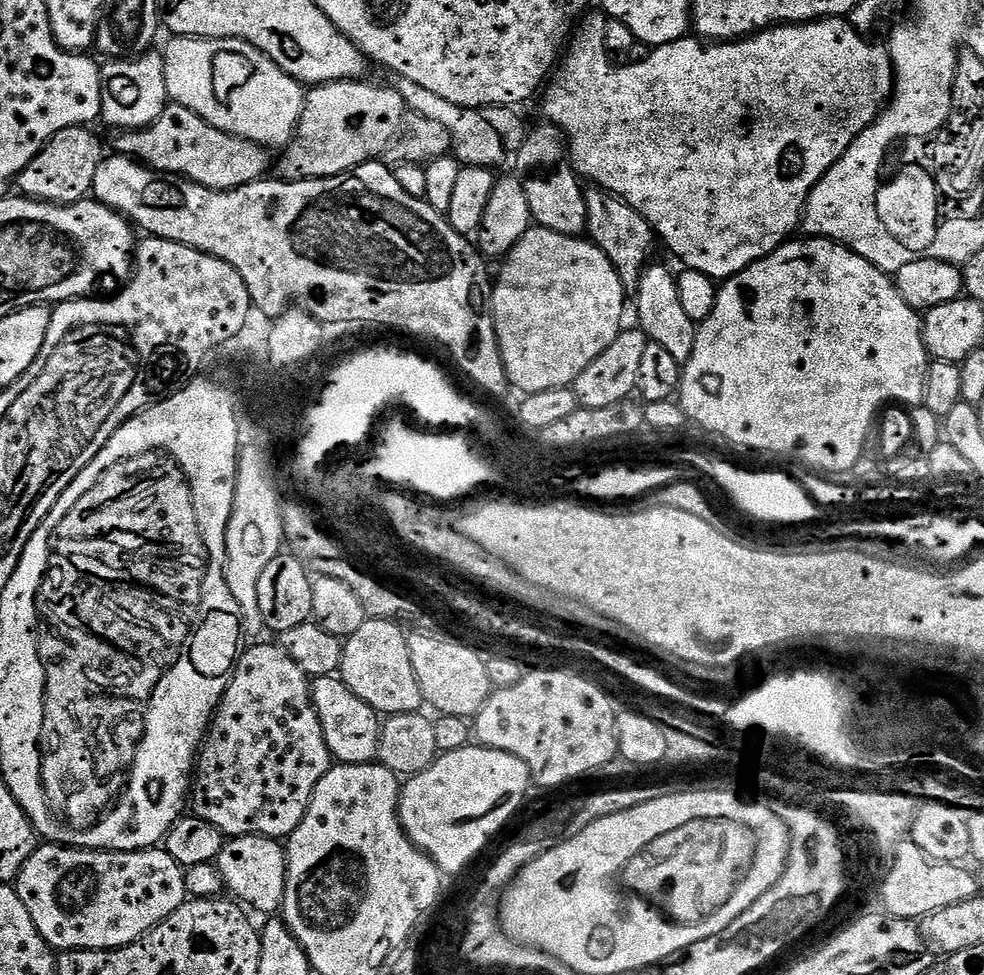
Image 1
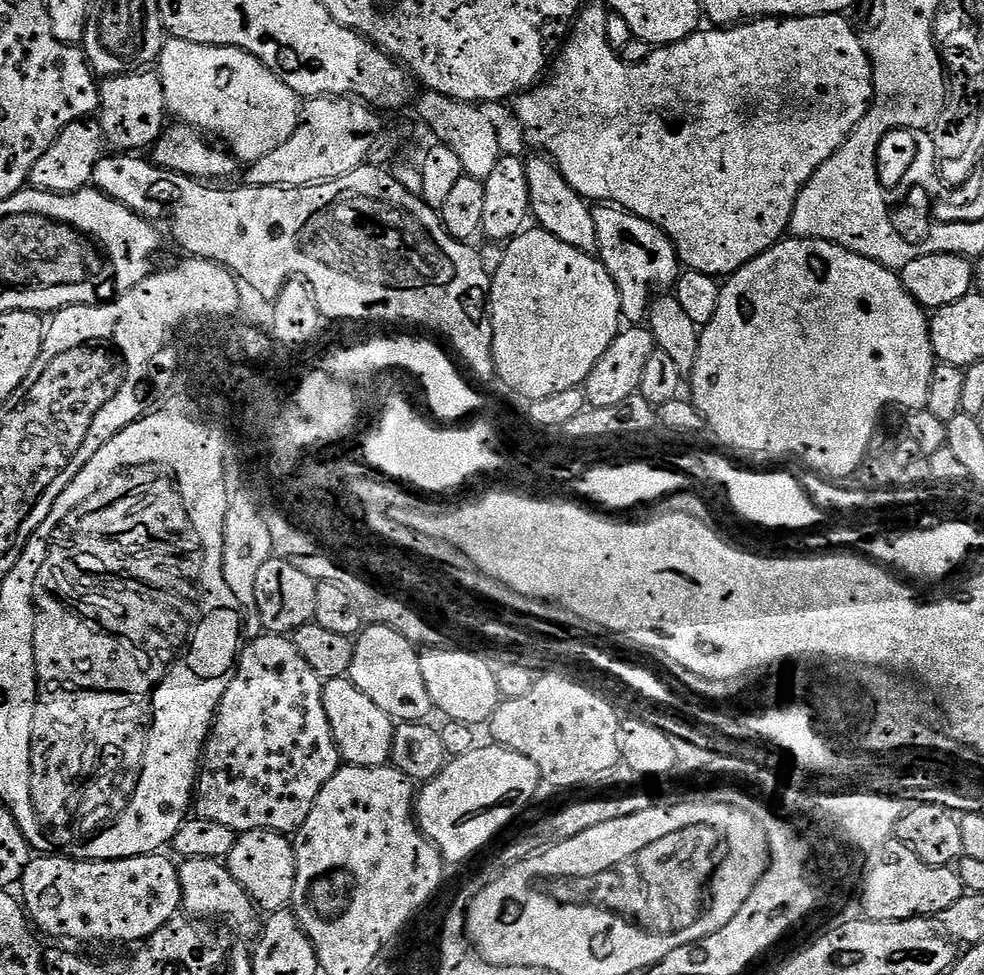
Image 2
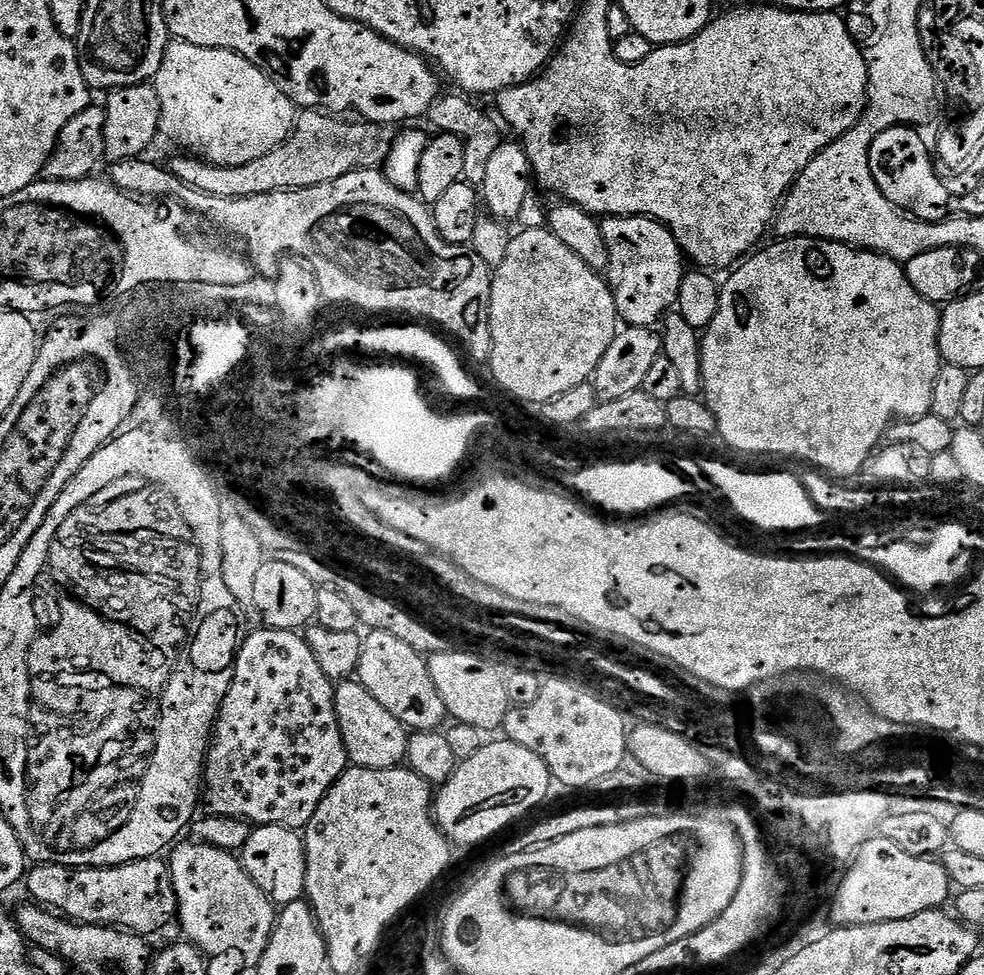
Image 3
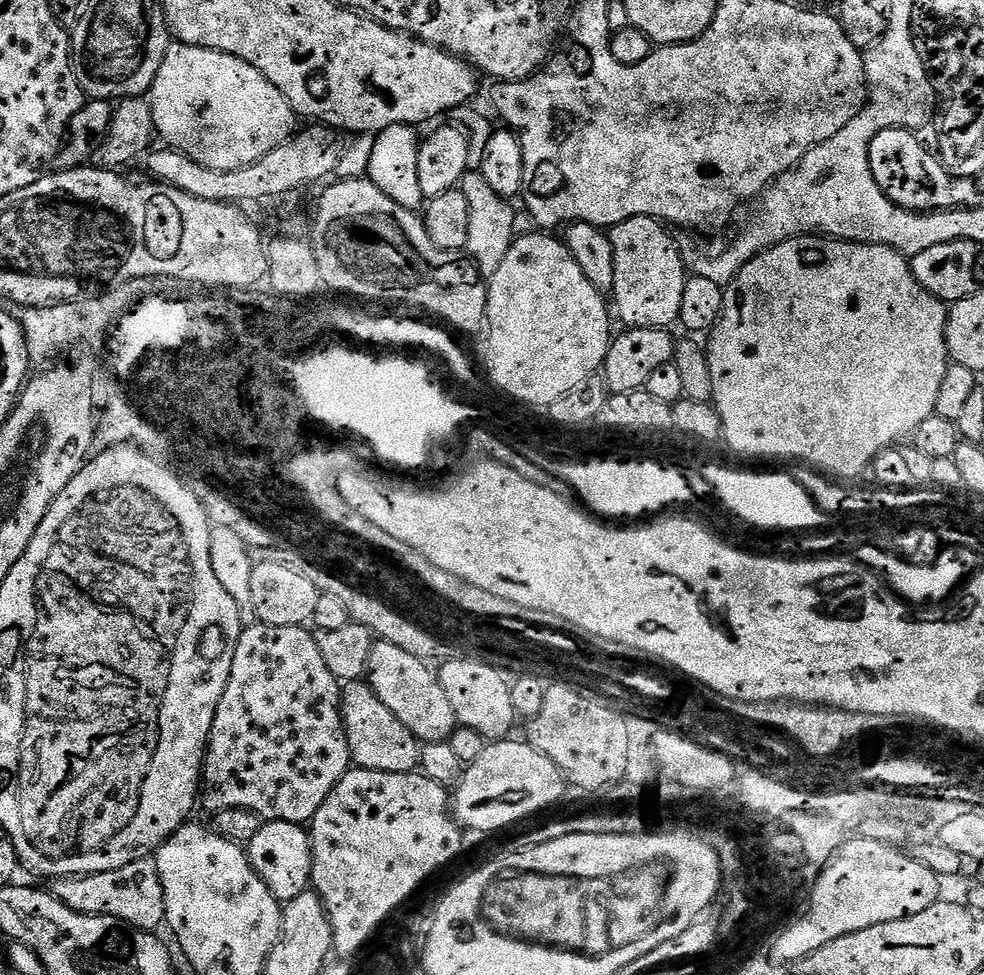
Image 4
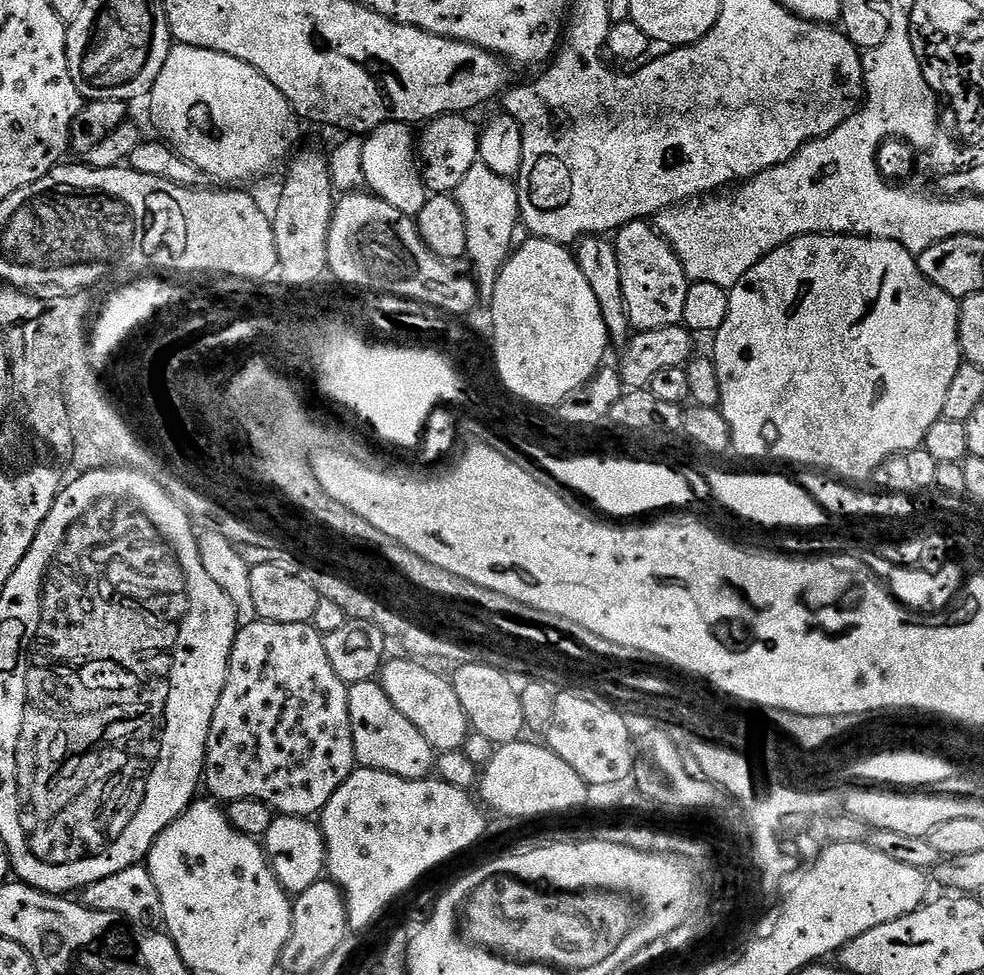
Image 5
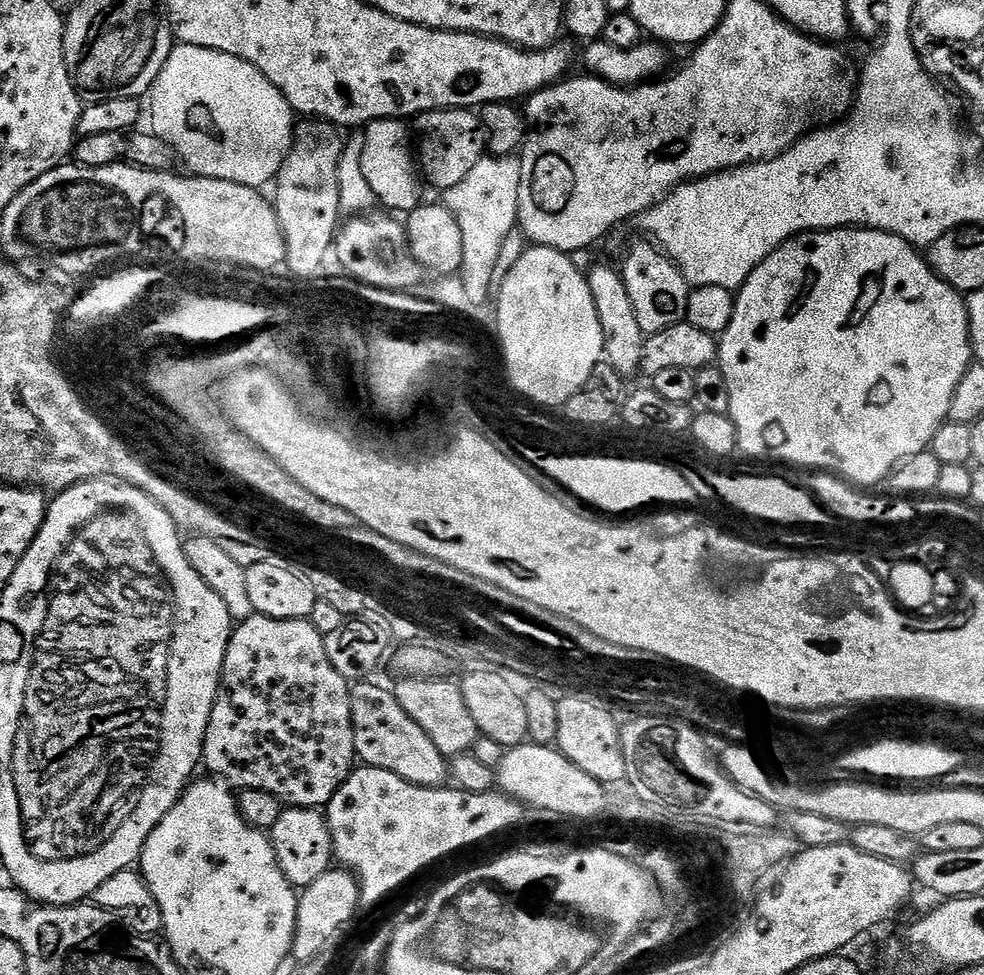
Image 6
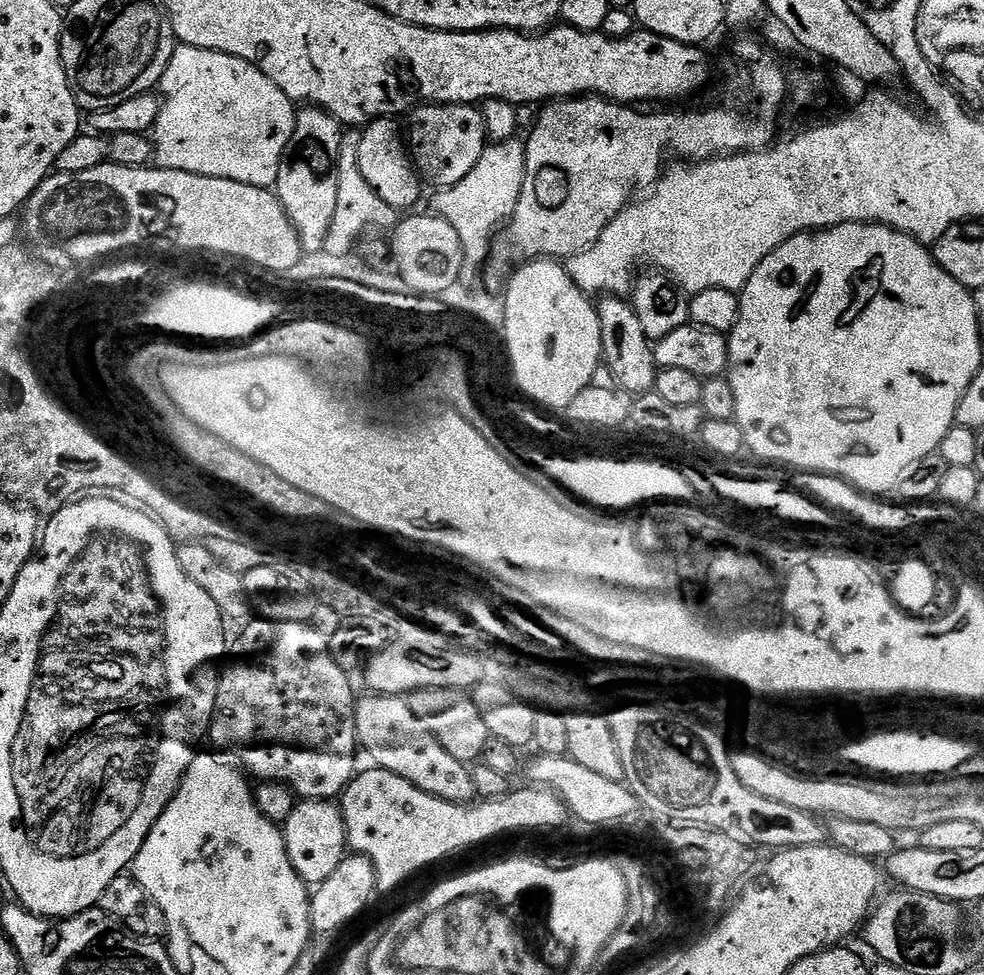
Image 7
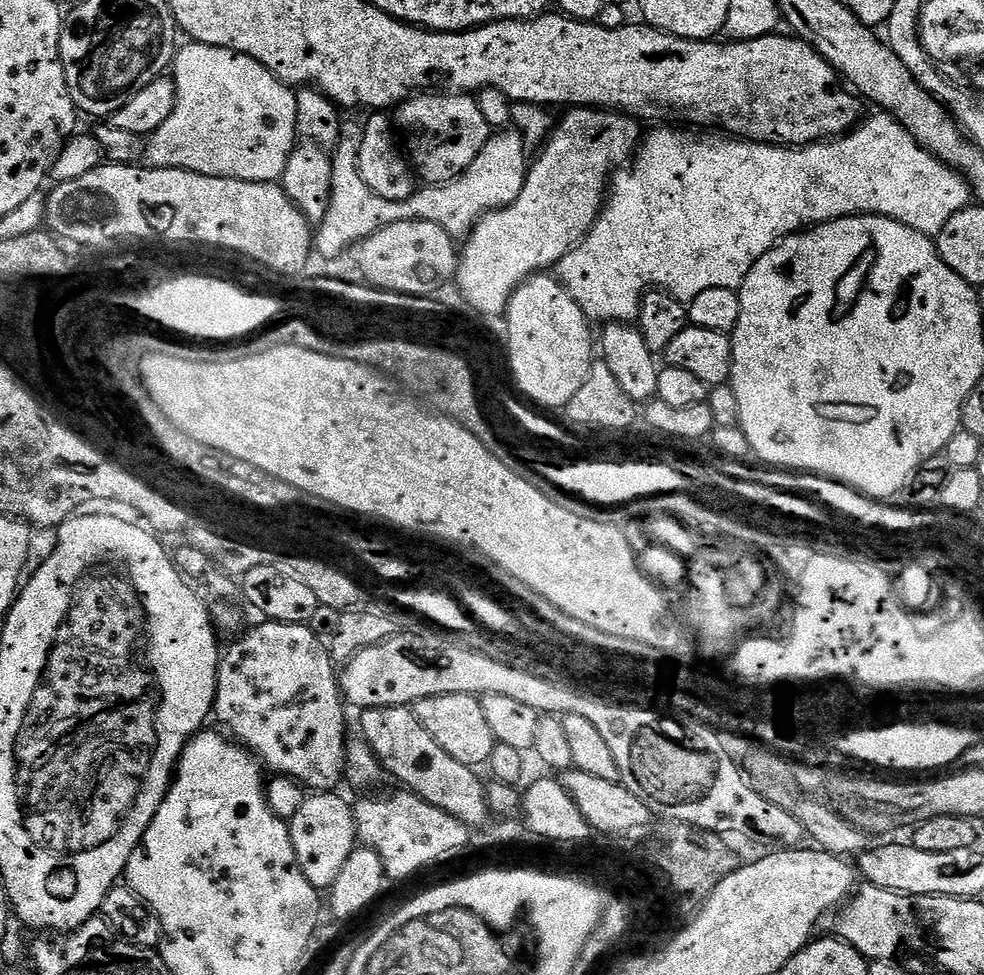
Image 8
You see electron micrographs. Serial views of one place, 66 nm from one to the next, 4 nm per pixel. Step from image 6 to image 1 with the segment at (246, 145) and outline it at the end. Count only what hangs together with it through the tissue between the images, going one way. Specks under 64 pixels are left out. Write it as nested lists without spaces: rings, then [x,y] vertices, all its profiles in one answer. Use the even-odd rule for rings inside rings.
[[[178,36],[169,39],[168,49],[163,49],[164,69],[166,70],[166,90],[168,91],[169,101],[173,104],[181,104],[190,110],[194,110],[203,120],[210,122],[210,126],[214,126],[218,130],[222,130],[231,136],[238,138],[246,138],[255,144],[263,144],[269,150],[283,149],[292,140],[292,133],[296,131],[296,127],[300,124],[300,115],[304,109],[304,97],[306,95],[305,85],[299,80],[295,80],[290,74],[286,74],[283,70],[273,62],[269,56],[262,54],[254,46],[250,46],[244,40],[199,40],[193,36]]]

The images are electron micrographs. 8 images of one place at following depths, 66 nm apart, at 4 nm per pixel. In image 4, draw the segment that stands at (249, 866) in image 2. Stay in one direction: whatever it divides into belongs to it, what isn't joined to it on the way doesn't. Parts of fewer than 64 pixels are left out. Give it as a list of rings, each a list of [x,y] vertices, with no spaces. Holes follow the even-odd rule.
[[[281,820],[261,823],[258,834],[254,834],[246,851],[254,870],[277,900],[287,902],[309,891],[312,878],[312,837],[307,827]]]

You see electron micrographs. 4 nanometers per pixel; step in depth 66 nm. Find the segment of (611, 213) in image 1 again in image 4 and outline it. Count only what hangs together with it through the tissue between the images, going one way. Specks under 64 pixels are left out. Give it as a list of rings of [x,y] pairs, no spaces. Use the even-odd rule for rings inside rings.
[[[639,216],[616,224],[608,232],[610,246],[614,246],[614,286],[610,300],[618,320],[620,315],[628,328],[671,329],[672,323],[675,325],[680,319],[682,290],[686,290],[689,273],[675,238],[667,230],[657,217]]]

